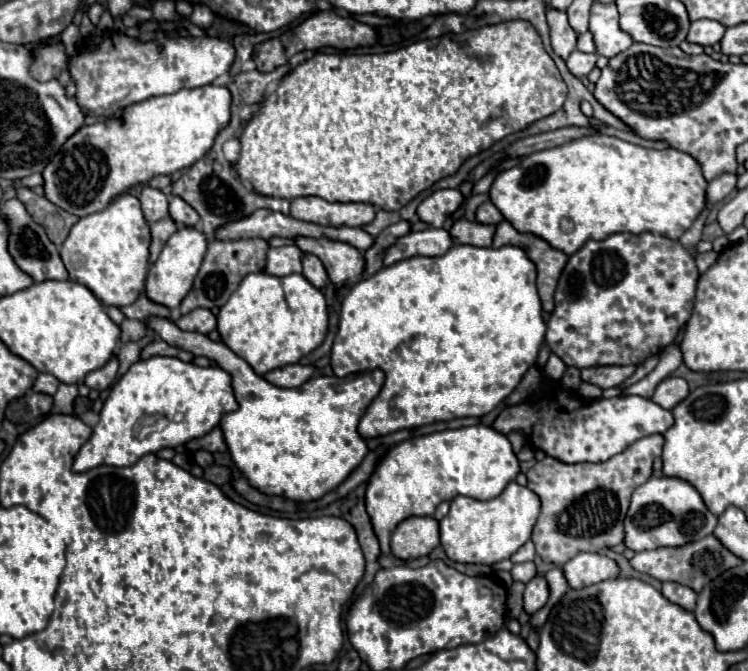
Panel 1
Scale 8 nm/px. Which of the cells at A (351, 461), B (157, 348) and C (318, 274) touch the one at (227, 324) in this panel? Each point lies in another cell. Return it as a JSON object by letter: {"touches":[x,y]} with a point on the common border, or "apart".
{"A":{"touches":[241,358]},"B":"apart","C":{"touches":[310,282]}}

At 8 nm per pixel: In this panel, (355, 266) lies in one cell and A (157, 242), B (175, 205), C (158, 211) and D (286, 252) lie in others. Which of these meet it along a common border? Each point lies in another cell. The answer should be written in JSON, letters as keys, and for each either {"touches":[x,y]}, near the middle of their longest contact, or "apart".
{"A":"apart","B":"apart","C":"apart","D":{"touches":[299,248]}}

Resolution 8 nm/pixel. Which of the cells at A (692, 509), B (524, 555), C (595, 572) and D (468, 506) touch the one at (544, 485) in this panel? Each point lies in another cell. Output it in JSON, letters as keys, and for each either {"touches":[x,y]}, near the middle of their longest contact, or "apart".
{"A":{"touches":[628,508]},"B":{"touches":[534,546]},"C":{"touches":[579,553]},"D":{"touches":[539,508]}}

